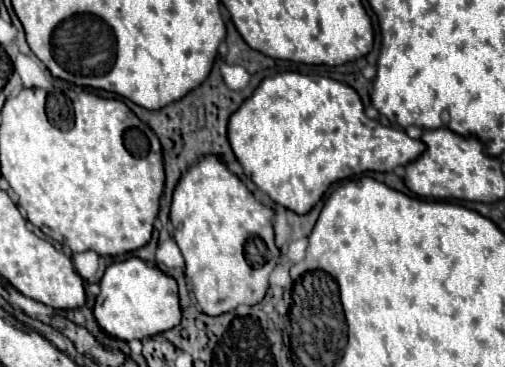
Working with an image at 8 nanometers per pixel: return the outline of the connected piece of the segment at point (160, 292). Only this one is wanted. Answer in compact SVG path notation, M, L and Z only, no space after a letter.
M129 258L123 262L113 262L101 282L101 292L95 300L95 320L105 334L117 340L143 340L149 336L163 334L181 322L177 284L173 278L165 276L157 266L147 266L141 258Z

